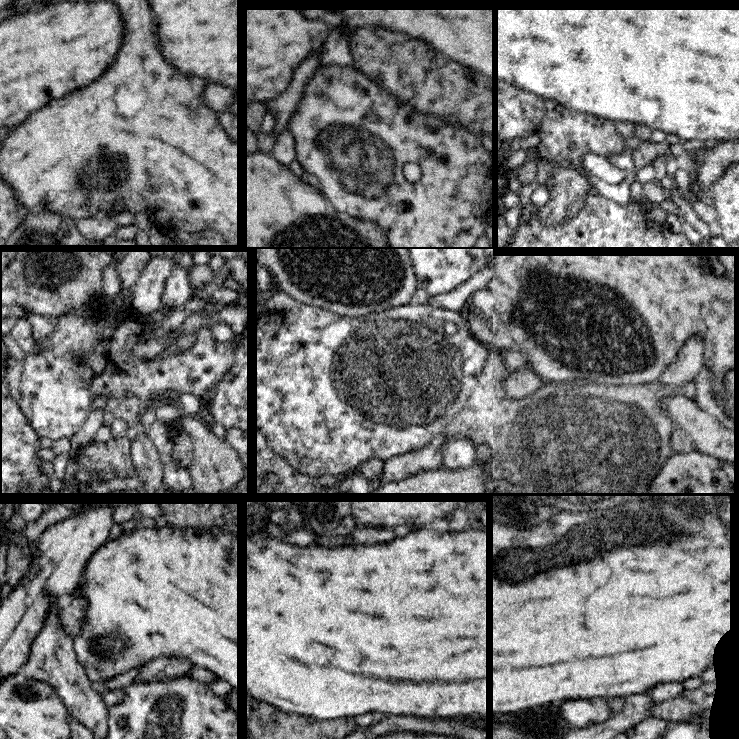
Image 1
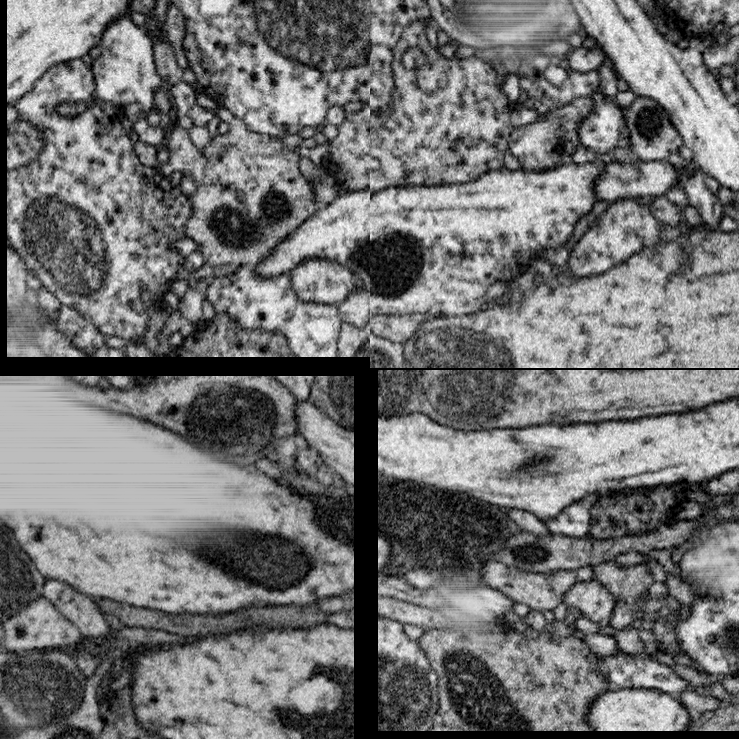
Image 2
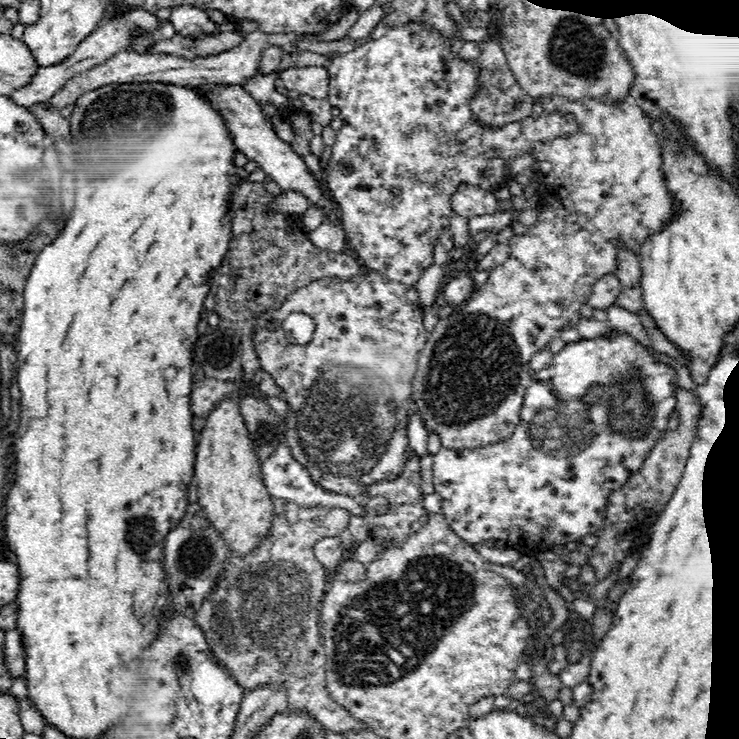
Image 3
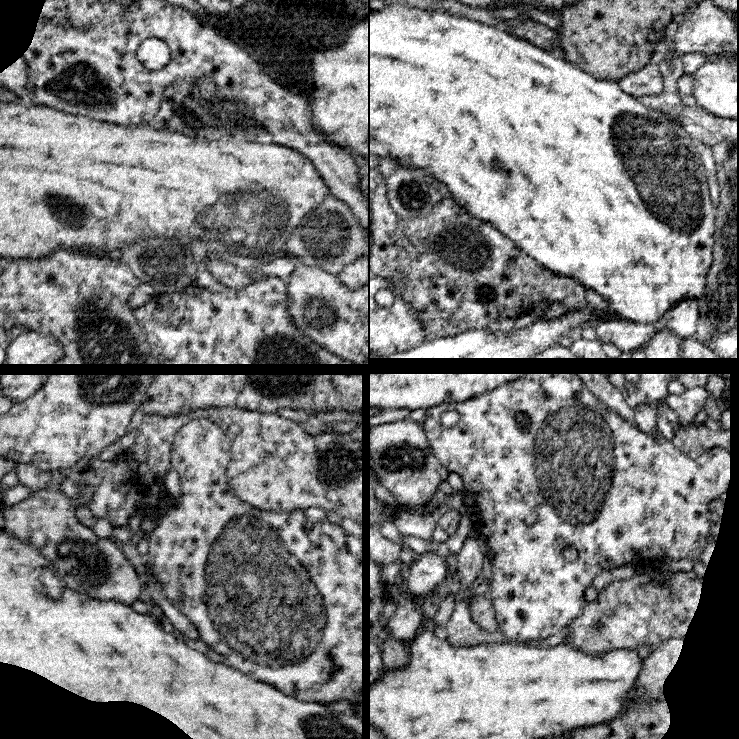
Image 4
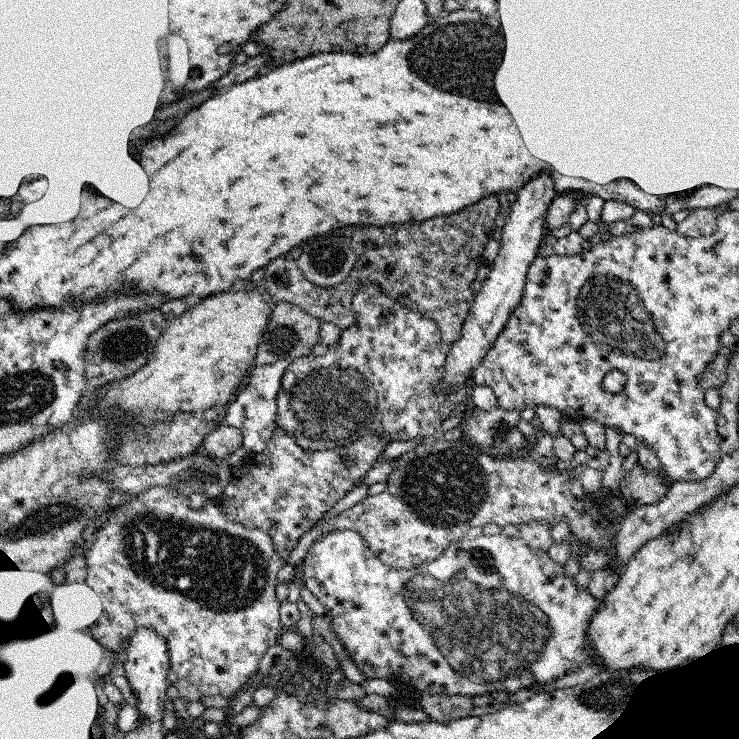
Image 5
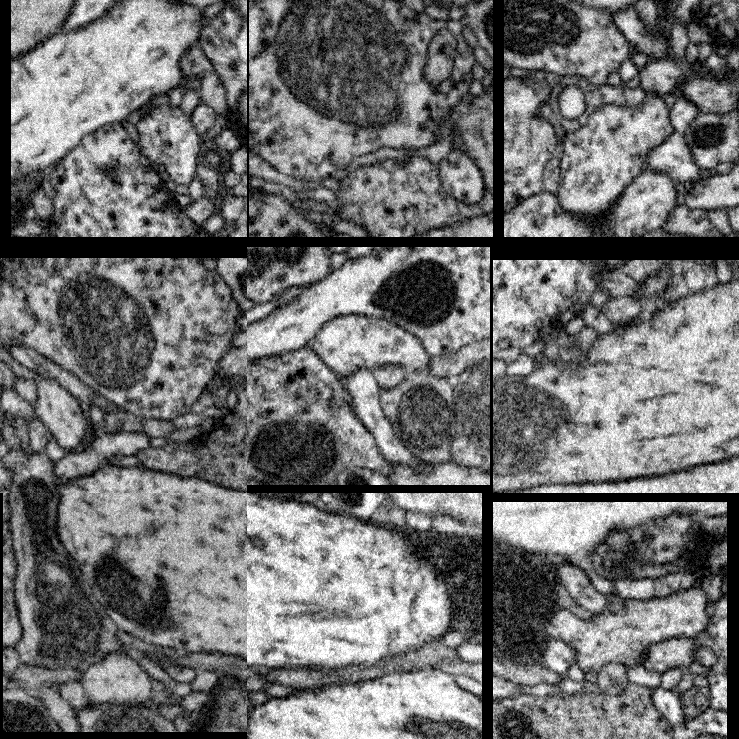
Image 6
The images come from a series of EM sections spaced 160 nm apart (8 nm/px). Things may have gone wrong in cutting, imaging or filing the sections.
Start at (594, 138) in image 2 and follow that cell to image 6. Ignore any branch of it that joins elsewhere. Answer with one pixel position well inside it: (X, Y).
(673, 158)

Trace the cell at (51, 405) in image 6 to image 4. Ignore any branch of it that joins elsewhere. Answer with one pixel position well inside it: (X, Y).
(661, 352)

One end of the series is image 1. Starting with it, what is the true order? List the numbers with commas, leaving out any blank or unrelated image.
1, 3, 5, 4, 6, 2

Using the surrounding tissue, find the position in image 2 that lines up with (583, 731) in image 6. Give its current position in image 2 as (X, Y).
(541, 683)

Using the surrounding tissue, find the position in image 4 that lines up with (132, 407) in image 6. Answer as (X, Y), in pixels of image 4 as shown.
(585, 388)

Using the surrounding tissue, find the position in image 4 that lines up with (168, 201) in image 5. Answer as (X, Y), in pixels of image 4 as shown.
(335, 51)

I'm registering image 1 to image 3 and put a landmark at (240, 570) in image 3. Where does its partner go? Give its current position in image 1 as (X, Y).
(537, 470)

